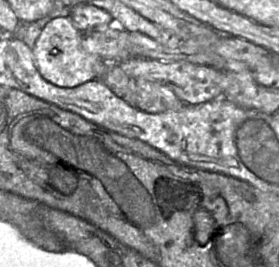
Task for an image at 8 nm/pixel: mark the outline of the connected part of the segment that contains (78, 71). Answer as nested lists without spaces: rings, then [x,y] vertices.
[[[56,17],[46,24],[32,49],[34,63],[41,76],[51,84],[73,88],[98,79],[107,62],[85,52],[81,46],[84,33],[78,30],[69,17]]]

